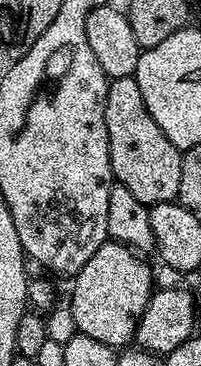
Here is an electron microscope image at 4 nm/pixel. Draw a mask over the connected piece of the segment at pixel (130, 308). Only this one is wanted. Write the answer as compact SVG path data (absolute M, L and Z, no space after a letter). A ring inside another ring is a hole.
M111 239L74 274L72 285L72 321L79 332L113 347L124 347L135 338L136 328L154 292L152 269L141 254Z

